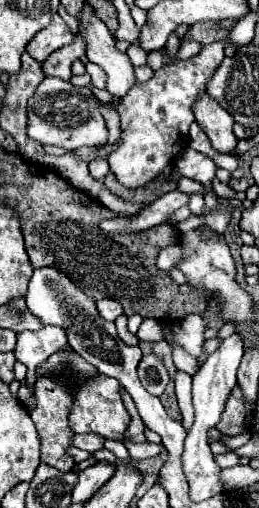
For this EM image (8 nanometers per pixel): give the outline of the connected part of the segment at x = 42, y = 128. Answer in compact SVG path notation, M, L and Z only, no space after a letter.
M44 78L28 102L28 136L40 144L54 144L66 150L82 146L104 146L108 130L100 114L100 102L90 88L72 86L62 78Z

